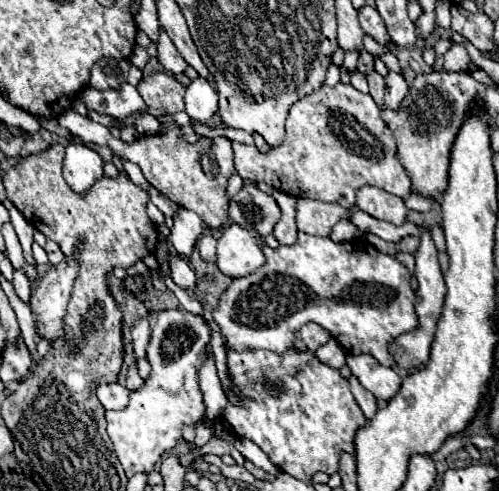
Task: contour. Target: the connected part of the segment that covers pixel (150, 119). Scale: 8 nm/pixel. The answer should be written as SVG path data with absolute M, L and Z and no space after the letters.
M143 112L136 124L136 130L140 136L146 134L155 134L159 128L159 121L148 112Z

